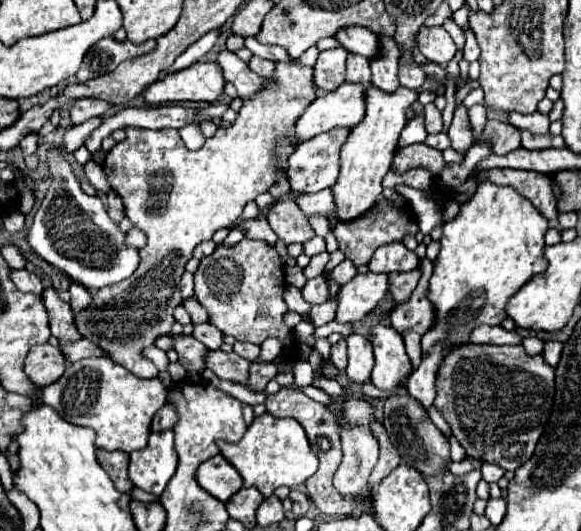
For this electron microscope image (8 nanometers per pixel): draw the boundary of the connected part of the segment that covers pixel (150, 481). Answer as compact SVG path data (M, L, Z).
M174 431L152 433L148 445L130 453L130 479L138 489L162 495L168 481L176 473L178 455L174 449Z

